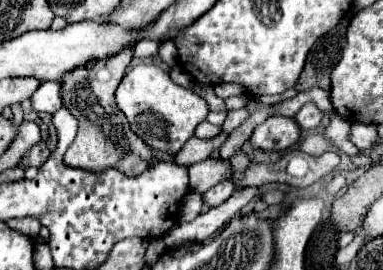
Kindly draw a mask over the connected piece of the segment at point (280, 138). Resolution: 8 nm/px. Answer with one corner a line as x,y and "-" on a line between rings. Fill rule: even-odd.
271,115
261,125
255,127
251,135
251,143
257,149
275,149
285,151
293,147
301,137
301,129
297,127
297,121
293,117
283,115

